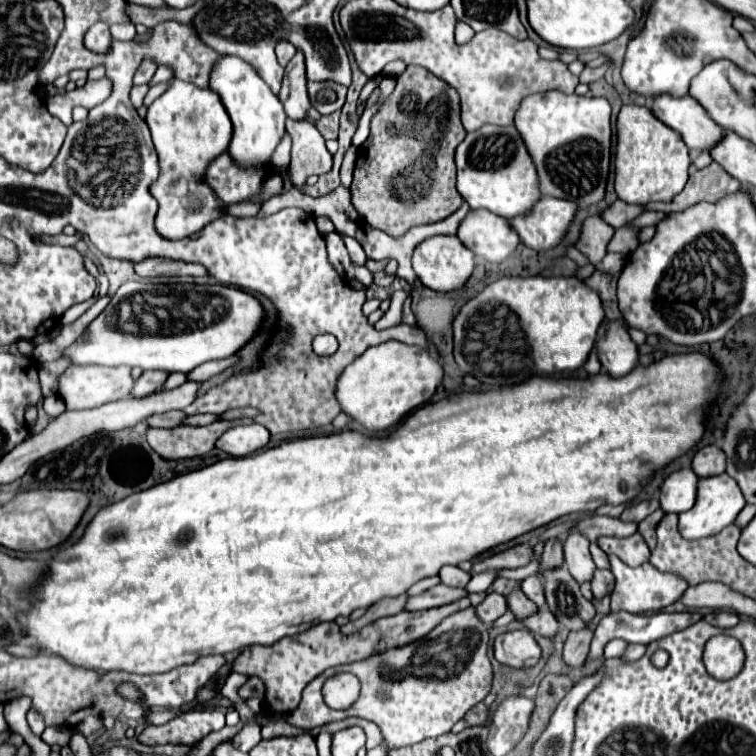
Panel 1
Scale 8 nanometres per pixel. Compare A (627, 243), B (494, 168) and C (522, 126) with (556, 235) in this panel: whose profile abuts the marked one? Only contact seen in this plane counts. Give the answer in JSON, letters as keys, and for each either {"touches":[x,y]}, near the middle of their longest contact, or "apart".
{"A":"apart","B":{"touches":[525,212]},"C":{"touches":[561,198]}}

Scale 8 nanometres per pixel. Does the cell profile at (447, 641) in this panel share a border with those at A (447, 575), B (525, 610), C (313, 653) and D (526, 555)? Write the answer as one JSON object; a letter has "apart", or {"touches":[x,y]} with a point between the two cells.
{"A":"apart","B":"apart","C":{"touches":[371,656]},"D":"apart"}

